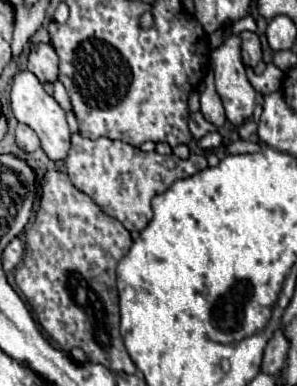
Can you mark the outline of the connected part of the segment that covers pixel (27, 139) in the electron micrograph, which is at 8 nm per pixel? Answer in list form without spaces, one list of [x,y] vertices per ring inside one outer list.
[[[20,123],[16,127],[16,145],[20,145],[20,149],[24,149],[26,153],[32,153],[32,151],[40,149],[40,139],[28,125]]]

